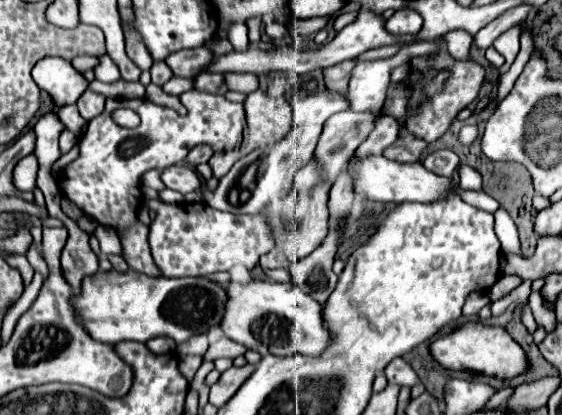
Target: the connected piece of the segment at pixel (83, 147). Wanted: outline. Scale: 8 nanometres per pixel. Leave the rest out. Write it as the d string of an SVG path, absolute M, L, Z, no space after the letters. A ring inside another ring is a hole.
M186 91L180 95L182 105L188 109L186 115L174 109L154 105L148 99L106 99L106 111L88 123L86 133L80 139L80 155L66 165L64 183L60 189L70 197L88 217L96 219L106 227L120 227L122 249L126 263L146 275L156 275L156 265L152 263L148 247L148 227L144 227L138 217L138 205L142 203L142 193L138 189L140 177L150 169L164 169L182 163L188 151L196 145L208 145L214 153L226 153L240 147L246 131L246 111L242 103L232 103L224 95ZM118 107L134 109L140 115L140 125L136 129L124 129L116 125L110 111Z

